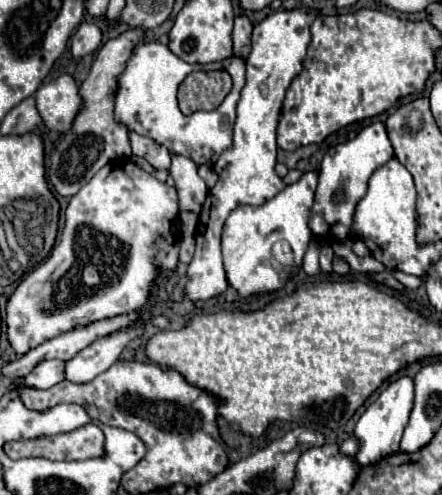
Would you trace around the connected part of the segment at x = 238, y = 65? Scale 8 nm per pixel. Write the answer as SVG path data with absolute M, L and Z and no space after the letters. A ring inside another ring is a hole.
M140 42L122 76L118 78L118 92L116 92L116 120L124 122L128 130L136 130L138 134L144 134L168 150L188 156L196 166L208 166L214 168L216 160L224 150L232 146L232 128L236 120L236 104L240 98L240 92L244 88L246 74L246 62L240 56L230 56L220 62L210 64L188 64L180 60L176 54L170 52L168 46L160 42ZM194 70L226 70L232 76L232 90L222 100L222 104L212 112L194 112L190 116L184 116L178 108L176 90L180 82Z

